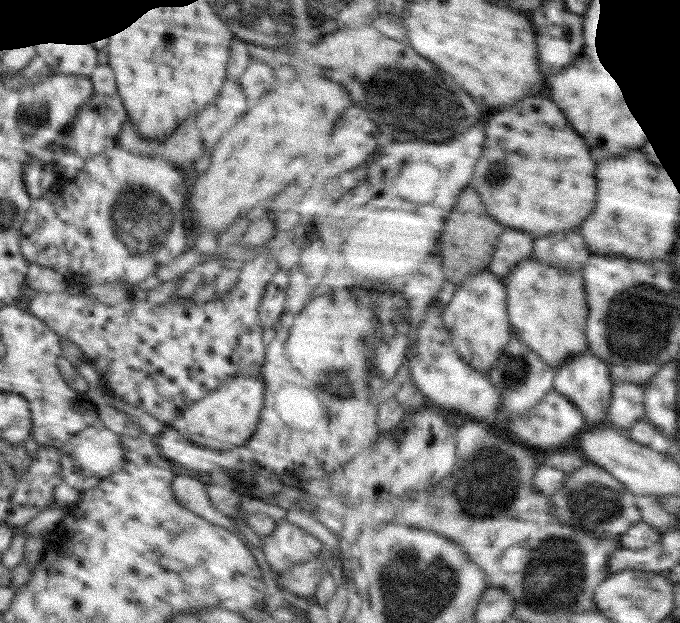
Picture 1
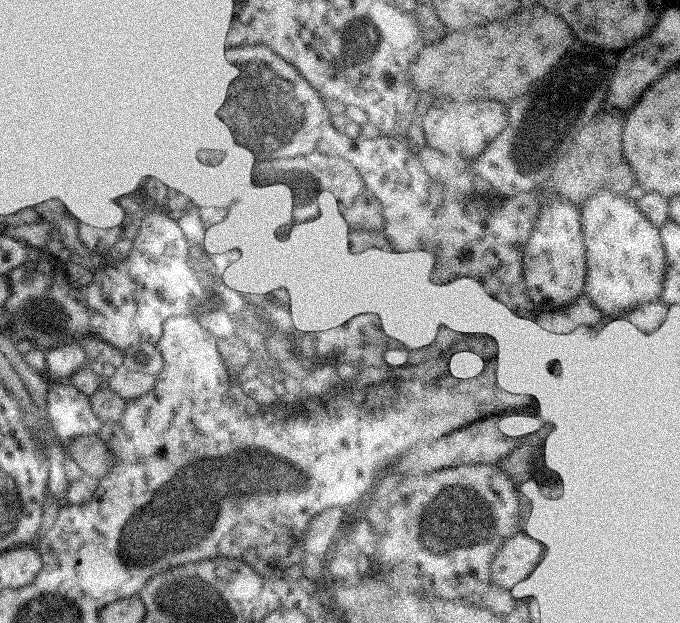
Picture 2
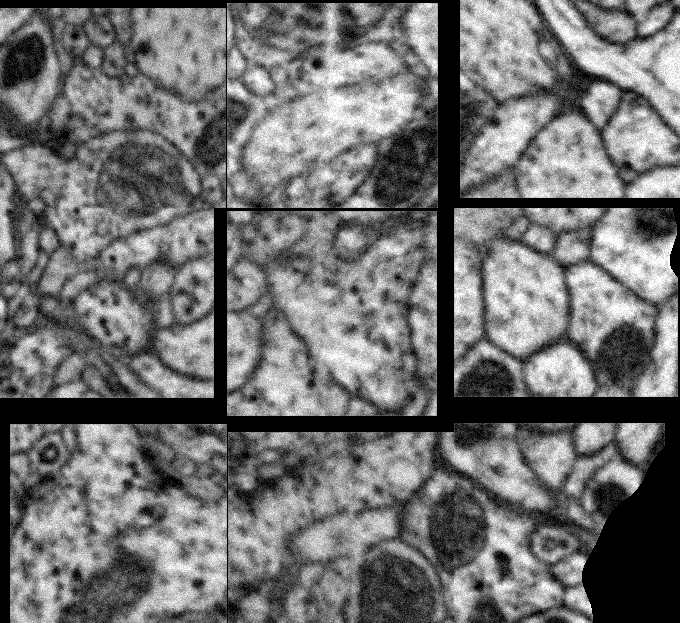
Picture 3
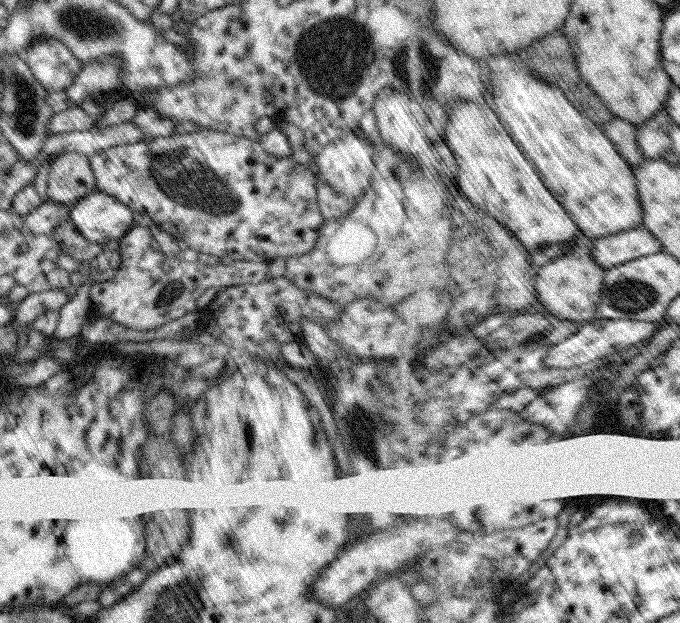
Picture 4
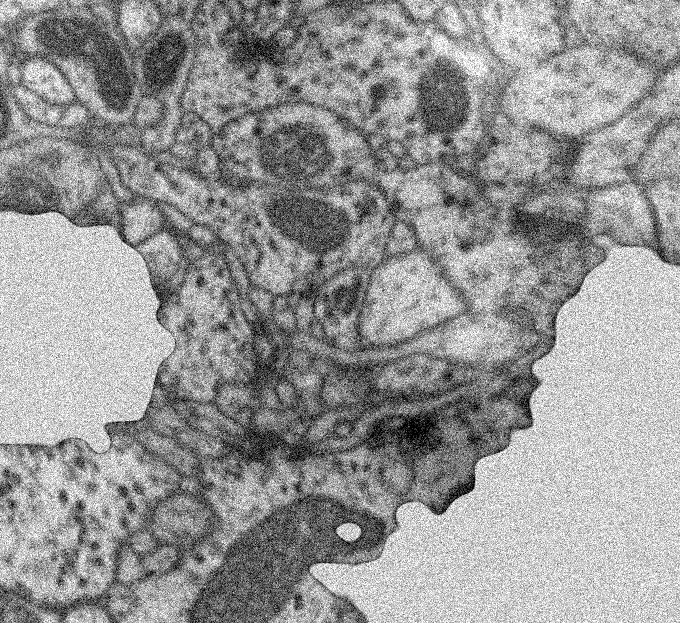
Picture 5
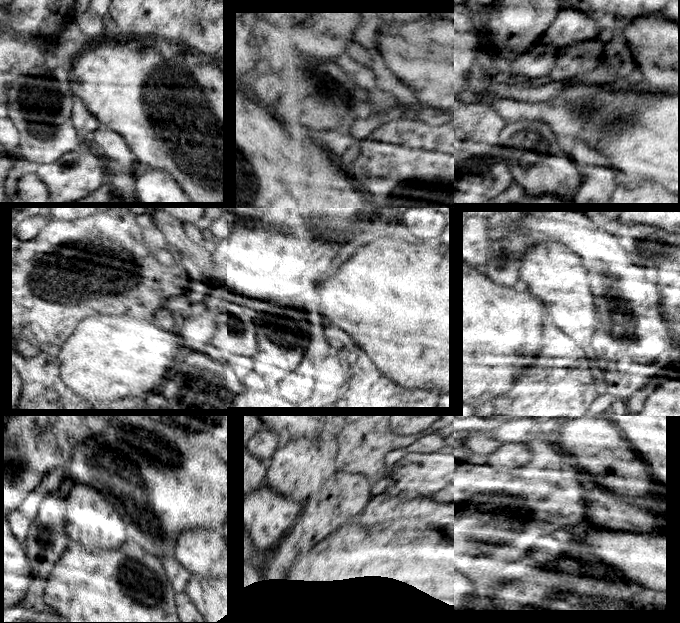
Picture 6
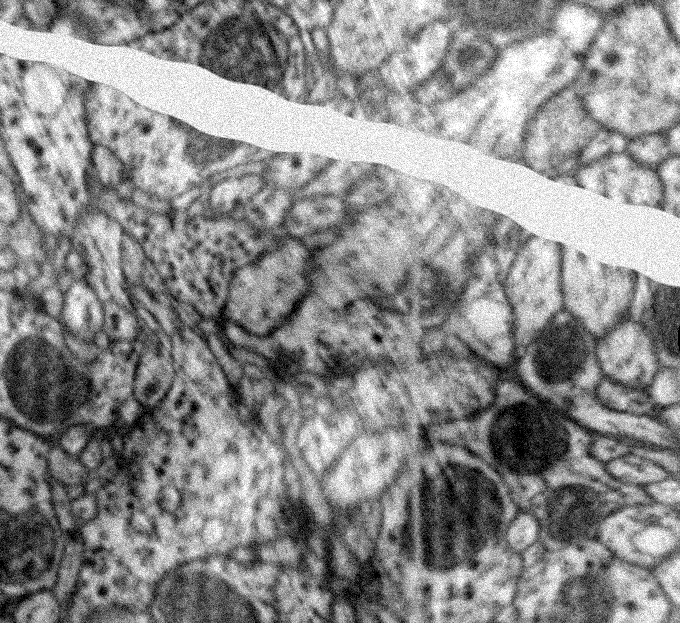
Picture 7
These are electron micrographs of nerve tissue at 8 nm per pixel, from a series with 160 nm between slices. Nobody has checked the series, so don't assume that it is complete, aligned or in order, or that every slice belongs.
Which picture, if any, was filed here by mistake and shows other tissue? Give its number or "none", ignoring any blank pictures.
6

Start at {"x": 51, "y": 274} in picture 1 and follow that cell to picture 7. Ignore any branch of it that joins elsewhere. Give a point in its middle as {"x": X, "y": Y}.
{"x": 109, "y": 171}

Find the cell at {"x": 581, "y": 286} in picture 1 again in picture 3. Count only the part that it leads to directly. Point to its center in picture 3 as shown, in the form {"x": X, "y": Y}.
{"x": 530, "y": 302}

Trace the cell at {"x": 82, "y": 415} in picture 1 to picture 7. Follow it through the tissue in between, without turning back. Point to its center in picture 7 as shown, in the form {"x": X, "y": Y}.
{"x": 101, "y": 241}

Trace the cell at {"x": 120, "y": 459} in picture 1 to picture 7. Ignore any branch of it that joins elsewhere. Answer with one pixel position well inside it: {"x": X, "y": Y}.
{"x": 154, "y": 376}

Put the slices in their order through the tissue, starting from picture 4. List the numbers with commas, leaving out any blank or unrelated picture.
4, 5, 2, 3, 7, 1

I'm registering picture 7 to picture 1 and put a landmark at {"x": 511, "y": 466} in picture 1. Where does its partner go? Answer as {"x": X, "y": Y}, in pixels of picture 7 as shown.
{"x": 550, "y": 432}

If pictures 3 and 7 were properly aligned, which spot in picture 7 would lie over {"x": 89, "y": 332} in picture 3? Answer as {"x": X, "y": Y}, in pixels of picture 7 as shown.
{"x": 169, "y": 284}

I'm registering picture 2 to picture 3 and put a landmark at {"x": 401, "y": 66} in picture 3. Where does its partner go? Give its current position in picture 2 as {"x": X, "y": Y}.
{"x": 536, "y": 17}

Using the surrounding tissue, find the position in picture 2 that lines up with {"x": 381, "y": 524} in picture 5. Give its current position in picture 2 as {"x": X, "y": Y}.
{"x": 317, "y": 480}

